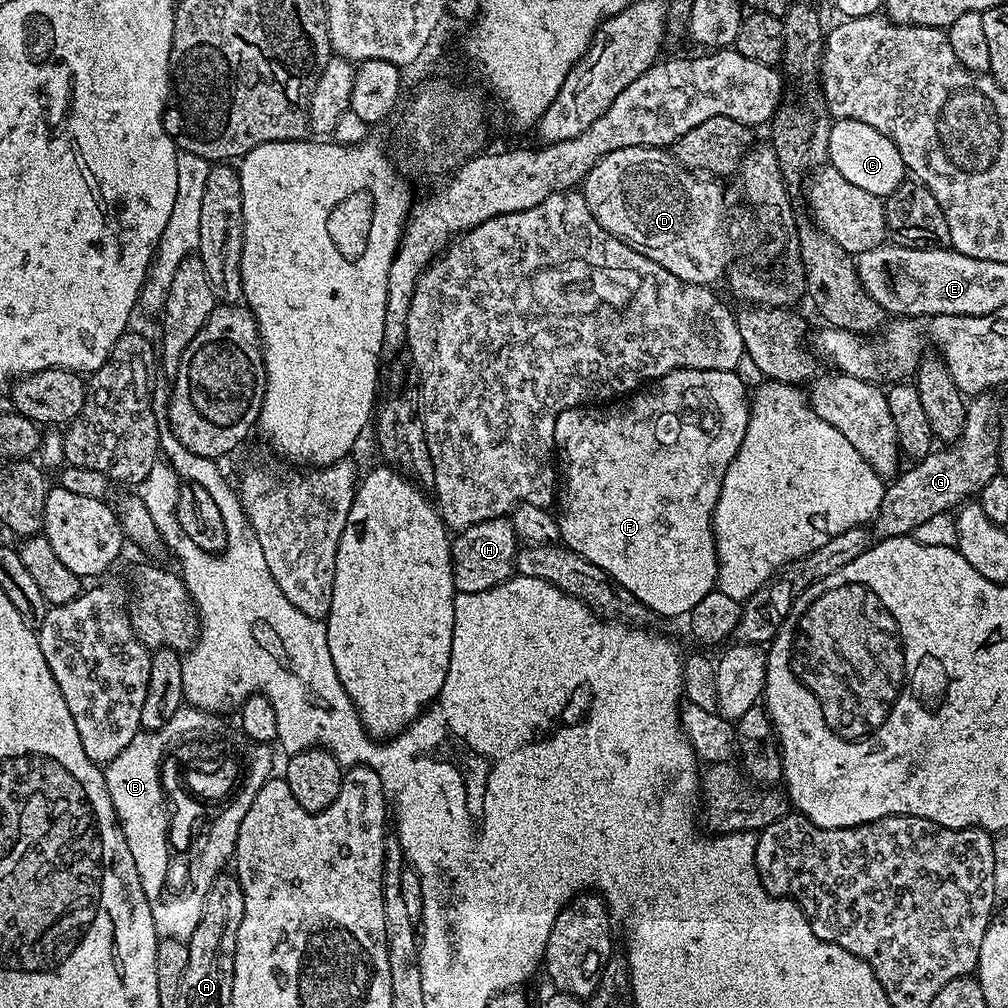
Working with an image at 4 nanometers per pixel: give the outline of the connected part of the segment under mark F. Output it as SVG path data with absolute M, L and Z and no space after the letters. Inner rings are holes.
M679 368L665 376L659 376L647 386L631 393L627 398L605 403L603 406L581 406L562 410L554 426L556 439L555 455L558 457L558 472L562 477L562 500L564 509L558 512L560 540L563 547L574 550L583 560L598 566L615 584L620 584L638 602L647 606L649 612L660 616L687 617L710 594L718 584L718 565L716 564L716 543L712 533L712 515L722 490L722 478L746 438L746 426L750 411L750 388L744 385L739 371L733 370L694 370Z

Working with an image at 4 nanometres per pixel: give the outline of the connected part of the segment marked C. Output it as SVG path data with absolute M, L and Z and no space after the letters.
M838 120L830 130L830 146L828 147L828 164L846 182L859 186L862 190L870 190L870 194L887 198L900 184L905 183L906 169L902 162L902 154L898 154L898 146L886 134L874 130L874 126L866 126L866 122L857 120Z

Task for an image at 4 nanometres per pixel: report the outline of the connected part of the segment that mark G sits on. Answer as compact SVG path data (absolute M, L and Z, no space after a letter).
M981 392L967 401L966 426L958 441L960 452L956 446L944 446L941 452L933 450L923 460L908 466L912 468L905 467L885 487L882 506L874 521L874 532L880 540L911 537L922 522L959 509L965 502L979 497L982 486L990 478L1001 475L1000 437L994 428L992 432L992 420L1000 416L1000 404L994 397L992 392Z

